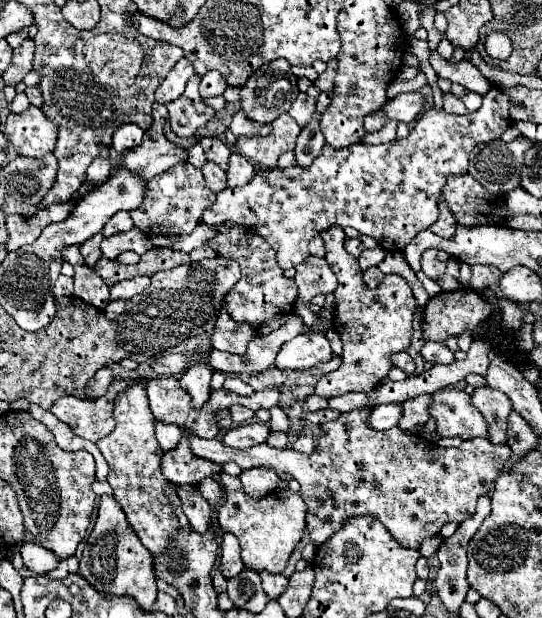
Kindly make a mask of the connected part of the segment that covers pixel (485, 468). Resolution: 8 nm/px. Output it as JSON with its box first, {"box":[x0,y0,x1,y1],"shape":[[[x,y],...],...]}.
{"box":[191,405,511,549],"shape":[[[367,405],[359,411],[341,413],[339,419],[329,421],[321,425],[321,435],[317,441],[317,447],[311,455],[293,451],[293,449],[273,449],[267,443],[251,449],[235,449],[223,445],[219,439],[191,439],[191,451],[203,459],[211,459],[219,465],[233,461],[241,469],[253,469],[253,467],[273,467],[279,475],[289,475],[299,481],[301,497],[307,503],[307,531],[311,541],[319,547],[323,545],[333,533],[337,533],[347,519],[369,515],[379,519],[389,533],[397,539],[399,545],[409,549],[419,549],[419,545],[441,531],[441,527],[449,521],[463,523],[471,515],[475,515],[477,497],[491,491],[497,475],[501,473],[499,461],[511,457],[511,449],[507,445],[495,447],[489,443],[489,439],[475,437],[467,439],[461,447],[439,447],[435,441],[425,439],[417,433],[405,433],[399,427],[393,427],[389,431],[377,431],[369,427],[367,419],[375,405]]]}

